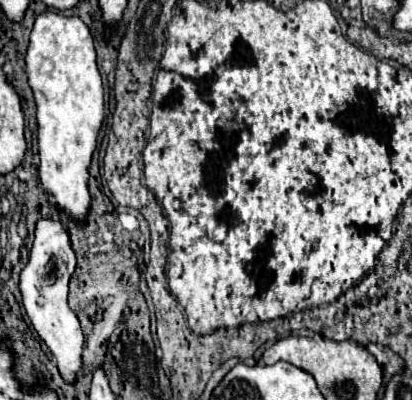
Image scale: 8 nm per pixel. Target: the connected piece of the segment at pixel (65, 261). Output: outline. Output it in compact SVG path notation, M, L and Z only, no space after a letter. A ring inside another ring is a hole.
M39 219L35 225L35 241L29 253L29 263L21 271L19 289L23 295L23 307L27 311L27 317L31 319L37 335L53 353L63 379L69 383L75 381L77 371L81 369L83 353L83 333L79 327L79 319L67 305L67 285L69 277L75 271L75 265L75 251L63 223L53 219Z

